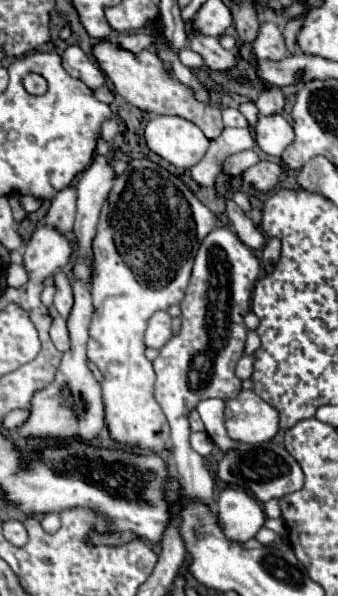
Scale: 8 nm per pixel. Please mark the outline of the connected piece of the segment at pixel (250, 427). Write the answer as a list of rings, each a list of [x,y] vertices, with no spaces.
[[[242,391],[236,399],[228,399],[226,401],[226,429],[228,429],[228,435],[234,439],[234,441],[240,441],[240,443],[264,443],[264,441],[270,441],[276,433],[278,433],[278,411],[272,409],[266,401],[262,401],[254,391]]]

